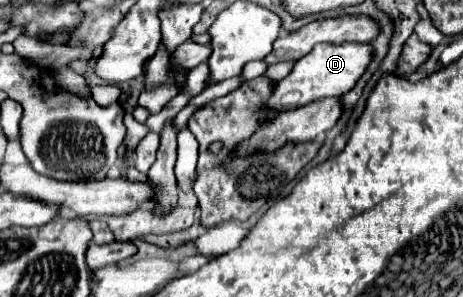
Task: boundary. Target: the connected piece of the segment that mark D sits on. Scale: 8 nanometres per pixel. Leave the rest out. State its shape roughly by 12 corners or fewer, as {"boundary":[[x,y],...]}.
{"boundary":[[318,44],[278,82],[266,108],[284,112],[344,96],[372,44]]}

